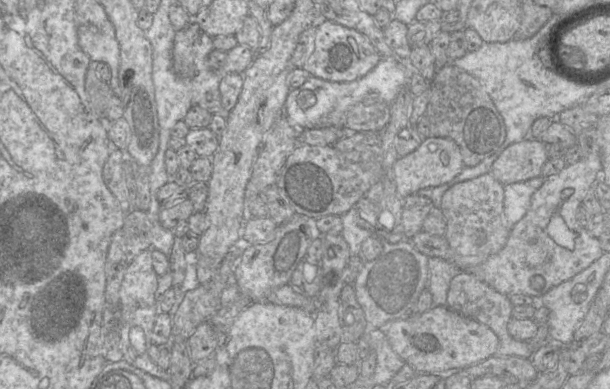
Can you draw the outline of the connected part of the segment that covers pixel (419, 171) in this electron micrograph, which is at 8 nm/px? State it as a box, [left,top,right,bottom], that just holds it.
[393,137,464,200]

